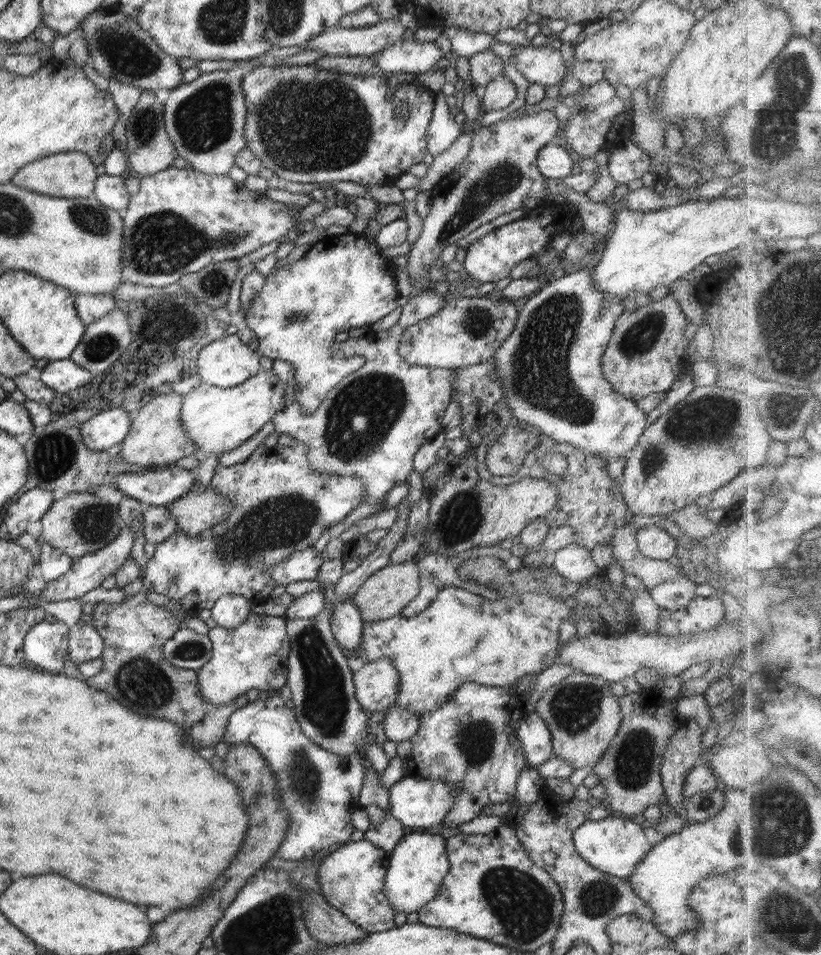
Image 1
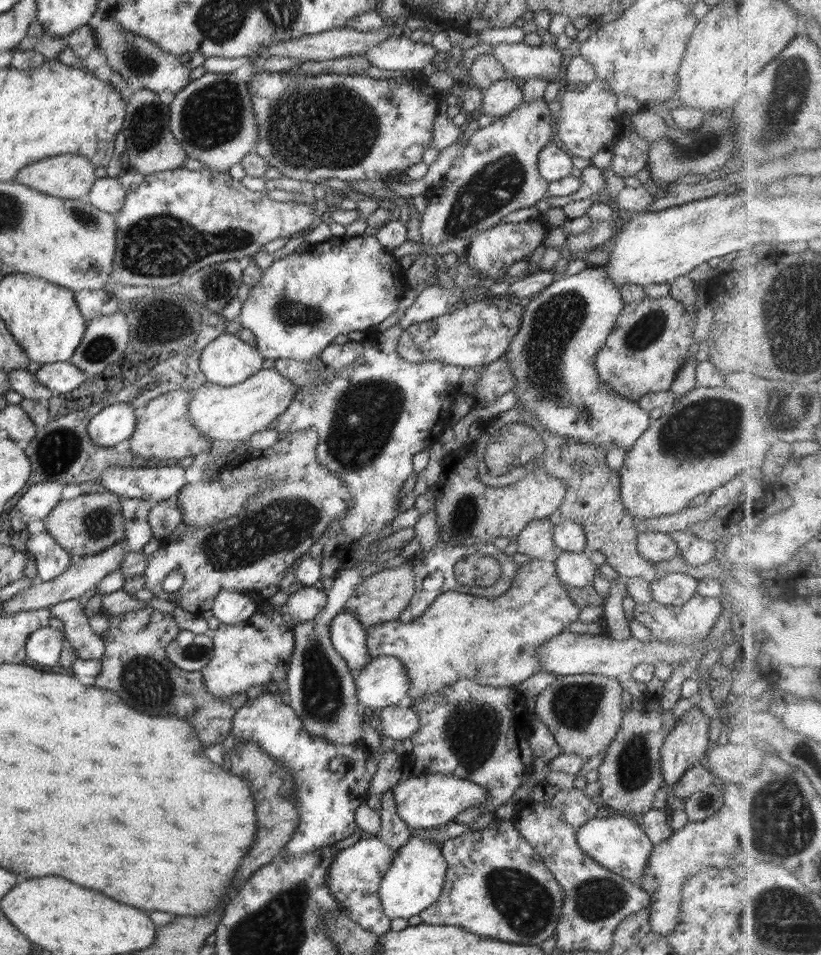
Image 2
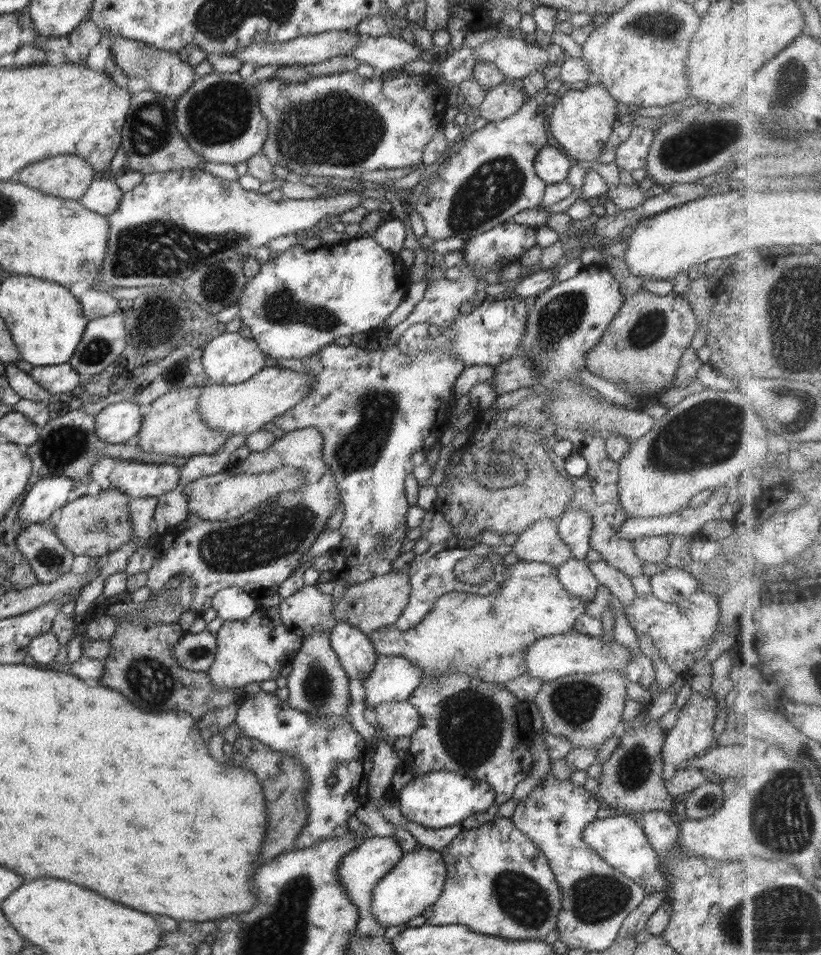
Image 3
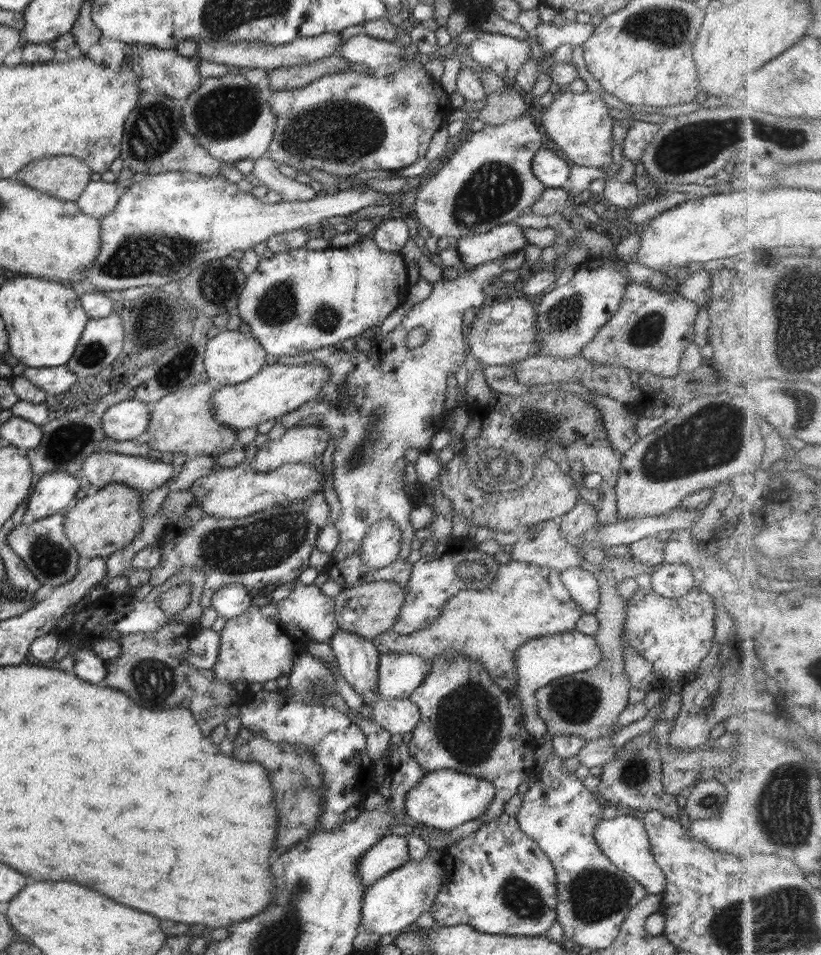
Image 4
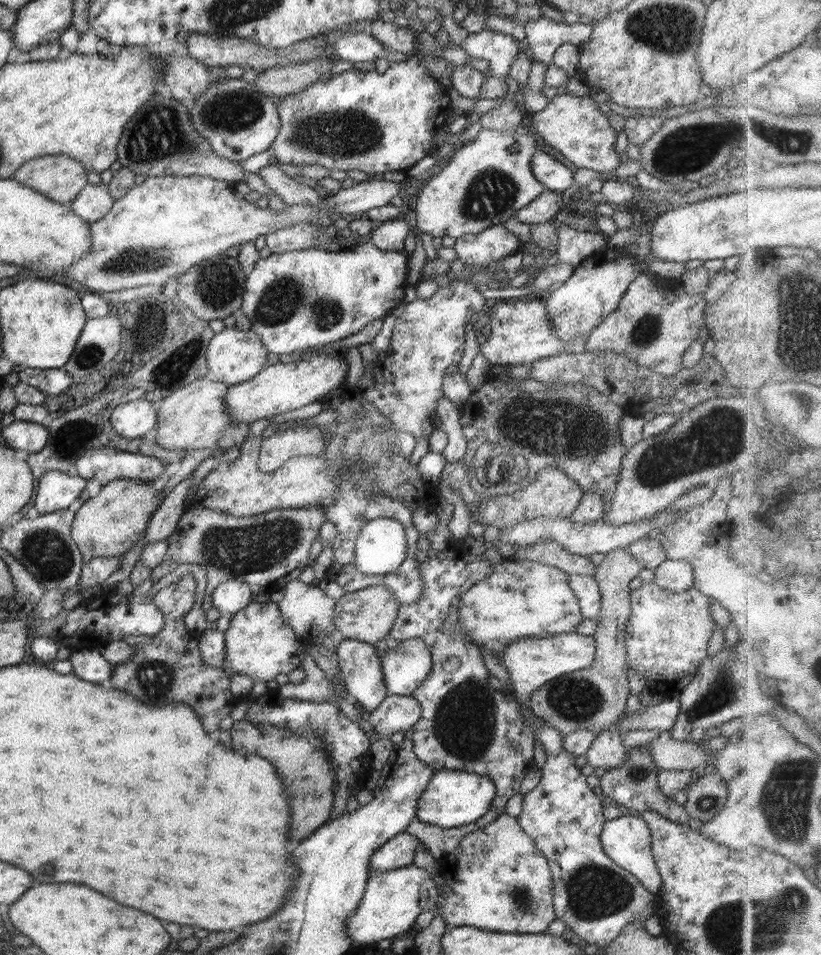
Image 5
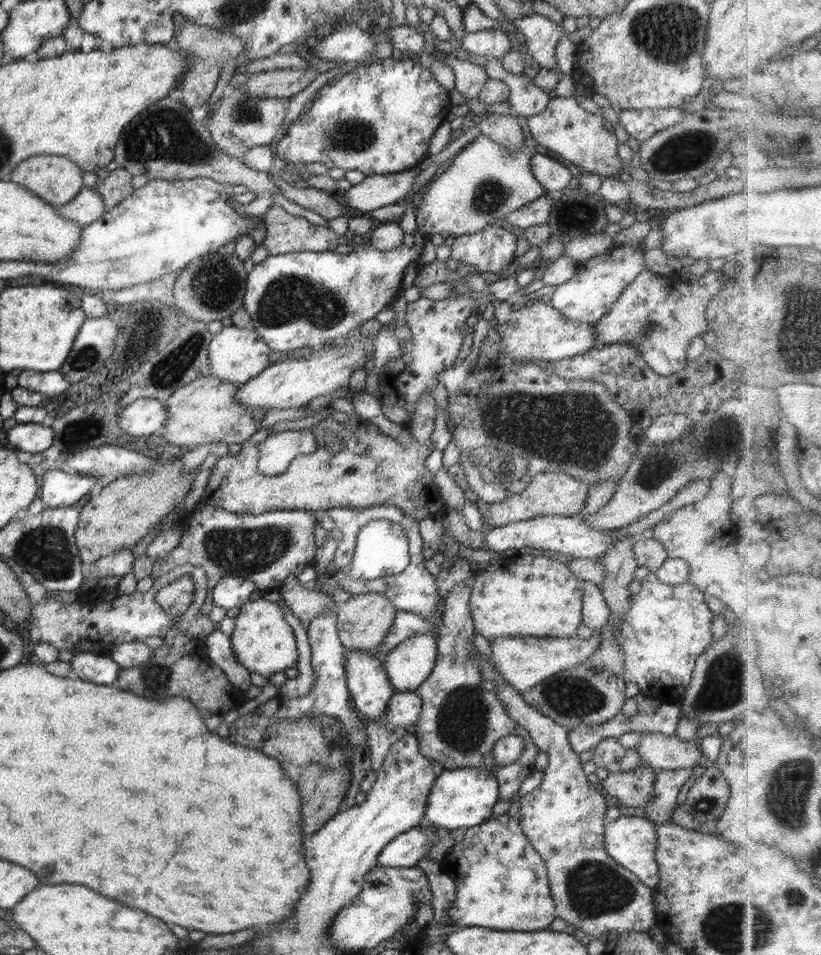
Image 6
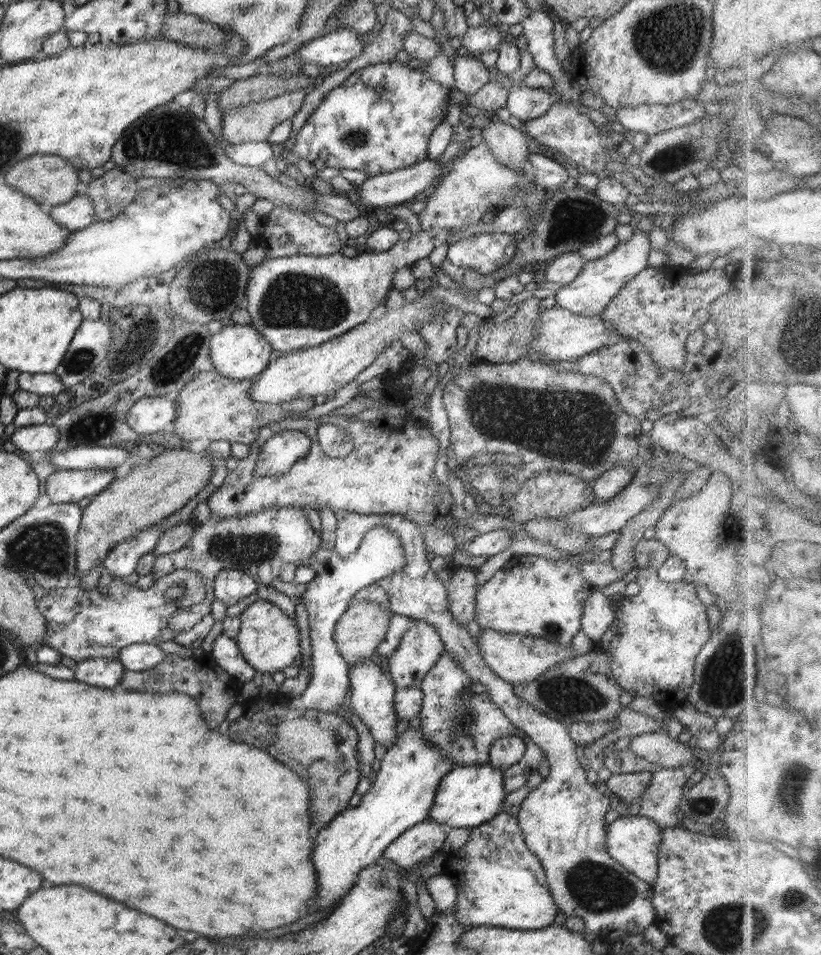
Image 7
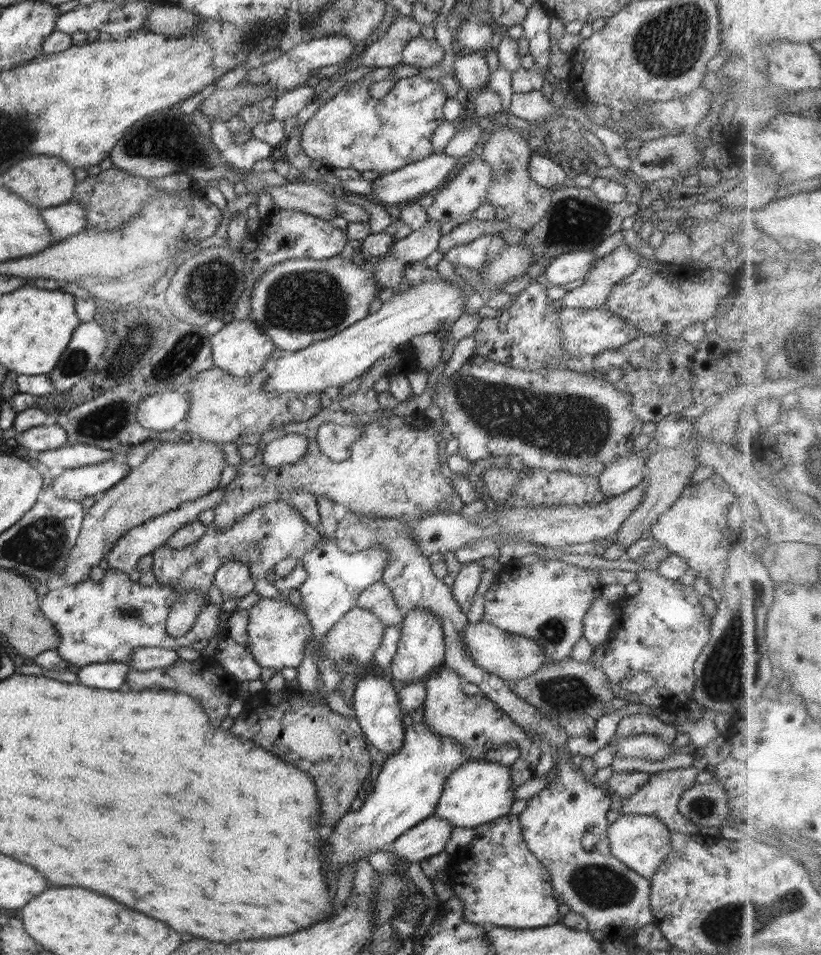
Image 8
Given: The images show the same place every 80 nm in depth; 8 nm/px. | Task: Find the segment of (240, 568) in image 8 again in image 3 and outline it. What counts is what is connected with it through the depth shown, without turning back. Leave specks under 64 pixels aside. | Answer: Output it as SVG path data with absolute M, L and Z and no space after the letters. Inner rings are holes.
M235 586L219 590L213 596L211 606L216 610L218 618L225 621L250 618L259 608L253 596Z

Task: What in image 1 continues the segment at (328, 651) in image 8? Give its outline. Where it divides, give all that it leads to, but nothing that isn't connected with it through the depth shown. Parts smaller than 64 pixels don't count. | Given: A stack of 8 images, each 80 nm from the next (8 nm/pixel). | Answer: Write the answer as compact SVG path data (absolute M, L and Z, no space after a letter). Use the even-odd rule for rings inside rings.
M416 561L403 562L402 564L389 563L370 576L355 592L353 599L360 609L363 620L375 621L400 615L402 609L414 600L419 590L419 568Z

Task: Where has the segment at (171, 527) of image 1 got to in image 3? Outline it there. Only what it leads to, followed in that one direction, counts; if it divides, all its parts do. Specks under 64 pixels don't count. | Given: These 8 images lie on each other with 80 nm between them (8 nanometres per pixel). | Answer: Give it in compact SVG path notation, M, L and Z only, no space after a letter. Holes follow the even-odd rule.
M179 484L174 490L158 498L154 512L155 532L158 536L188 517L188 501L184 489L184 485Z

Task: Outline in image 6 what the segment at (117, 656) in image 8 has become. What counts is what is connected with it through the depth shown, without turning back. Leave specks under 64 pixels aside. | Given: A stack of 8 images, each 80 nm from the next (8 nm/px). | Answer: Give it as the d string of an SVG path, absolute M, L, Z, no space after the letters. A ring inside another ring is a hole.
M183 564L156 578L152 588L147 592L134 591L132 594L124 594L118 591L117 598L113 600L100 602L100 600L88 598L87 593L80 593L81 598L78 598L75 603L65 605L53 597L50 598L48 594L45 599L31 606L28 634L34 644L47 642L59 651L68 651L73 655L89 652L108 656L116 645L134 641L144 642L148 636L163 638L170 627L176 626L179 626L182 632L186 632L194 642L203 641L217 627L208 614L201 613L208 593L208 576L205 570L201 566ZM182 575L190 575L195 582L195 597L184 614L170 616L159 604L156 604L154 597L158 590L168 586Z

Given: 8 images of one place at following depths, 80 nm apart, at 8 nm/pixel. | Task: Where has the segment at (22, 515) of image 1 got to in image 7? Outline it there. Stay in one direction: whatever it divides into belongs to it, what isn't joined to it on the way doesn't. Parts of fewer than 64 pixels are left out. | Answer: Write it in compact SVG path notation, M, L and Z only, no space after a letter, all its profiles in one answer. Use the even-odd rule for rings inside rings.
M115 469L56 470L44 482L45 492L54 504L78 503L86 496L97 495L109 482L116 480Z

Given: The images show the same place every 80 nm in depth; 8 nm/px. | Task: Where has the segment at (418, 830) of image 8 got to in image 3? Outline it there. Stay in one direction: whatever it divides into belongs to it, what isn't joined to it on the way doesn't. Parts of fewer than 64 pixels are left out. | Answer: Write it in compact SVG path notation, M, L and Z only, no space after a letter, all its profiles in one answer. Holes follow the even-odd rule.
M371 836L365 838L358 846L355 846L350 854L344 855L344 860L340 862L338 879L340 879L340 883L342 883L342 887L344 887L346 895L350 897L352 904L357 906L358 926L356 926L356 932L358 934L365 937L384 937L386 933L384 926L370 912L372 891L374 891L374 887L378 885L378 882L385 874L388 874L402 860L402 855L404 855L402 847L395 838L390 836Z

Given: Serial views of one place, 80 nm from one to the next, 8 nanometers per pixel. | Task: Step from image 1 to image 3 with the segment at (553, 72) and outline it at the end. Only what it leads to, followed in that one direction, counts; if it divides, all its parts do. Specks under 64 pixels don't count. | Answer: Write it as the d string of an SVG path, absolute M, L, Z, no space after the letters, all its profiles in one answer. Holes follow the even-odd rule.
M493 38L476 48L479 61L495 64L507 79L524 78L533 72L543 73L550 64L561 63L567 53L553 43L546 48L528 44L524 39Z

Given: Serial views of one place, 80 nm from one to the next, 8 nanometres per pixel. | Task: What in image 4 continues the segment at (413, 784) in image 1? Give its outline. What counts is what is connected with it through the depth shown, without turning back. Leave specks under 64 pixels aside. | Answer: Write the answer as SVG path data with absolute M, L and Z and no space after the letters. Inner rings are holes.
M454 770L426 773L419 785L412 787L405 796L405 814L411 820L438 830L452 830L465 822L482 816L493 802L496 788L488 780L460 774Z

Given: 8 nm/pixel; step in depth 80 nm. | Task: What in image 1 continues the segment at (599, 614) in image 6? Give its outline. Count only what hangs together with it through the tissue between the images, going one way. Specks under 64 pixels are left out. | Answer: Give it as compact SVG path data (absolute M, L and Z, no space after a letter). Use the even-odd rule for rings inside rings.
M576 543L557 550L552 567L565 579L577 583L586 582L600 572L599 566L592 558L591 550Z

